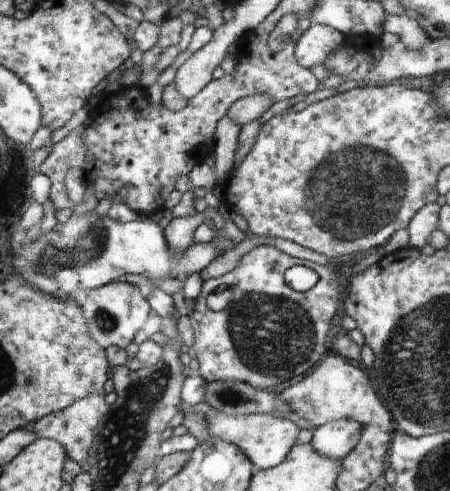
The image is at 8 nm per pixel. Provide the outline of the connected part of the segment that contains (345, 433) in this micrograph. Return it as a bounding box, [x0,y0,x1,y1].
[310,420,364,465]

